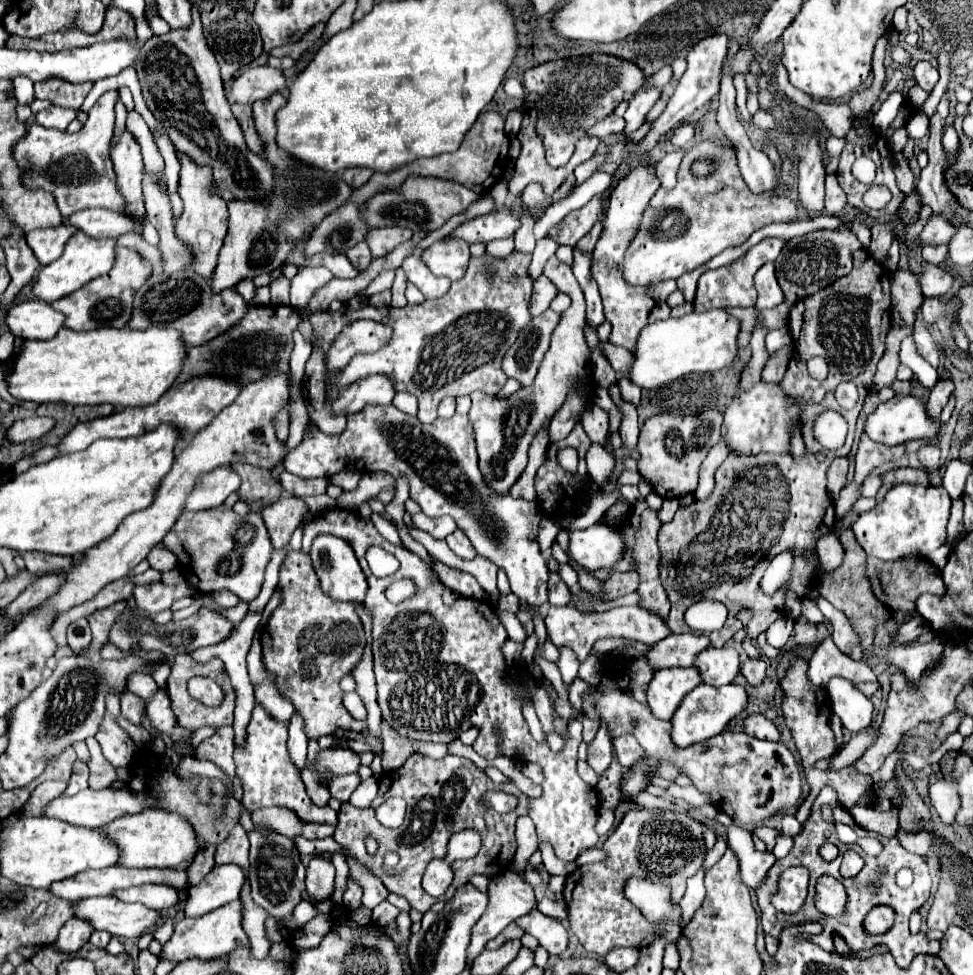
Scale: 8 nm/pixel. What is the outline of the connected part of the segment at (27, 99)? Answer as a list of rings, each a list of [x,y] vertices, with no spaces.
[[[18,76],[12,82],[14,82],[18,104],[32,104],[32,100],[34,100],[34,88],[32,88],[32,84],[34,82],[30,78],[24,78],[24,76]]]

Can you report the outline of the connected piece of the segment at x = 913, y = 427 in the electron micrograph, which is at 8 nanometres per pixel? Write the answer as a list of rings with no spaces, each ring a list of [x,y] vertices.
[[[894,396],[866,416],[864,430],[874,442],[896,446],[916,438],[936,438],[940,422],[930,422],[926,406],[914,396]]]

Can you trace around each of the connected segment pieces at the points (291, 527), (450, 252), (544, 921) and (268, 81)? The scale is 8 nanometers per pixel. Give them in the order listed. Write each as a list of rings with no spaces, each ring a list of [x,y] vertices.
[[[284,494],[278,502],[264,506],[262,518],[264,518],[264,524],[268,528],[274,548],[288,546],[292,532],[296,530],[296,526],[300,524],[300,520],[304,518],[306,512],[308,512],[306,504],[288,494]]]
[[[446,238],[424,250],[422,260],[432,270],[432,274],[446,276],[450,280],[460,280],[468,268],[470,250],[466,242]]]
[[[532,910],[530,914],[526,916],[520,916],[516,920],[516,924],[526,932],[526,934],[532,934],[542,948],[548,950],[548,954],[552,956],[558,956],[566,950],[568,946],[568,932],[564,928],[564,924],[556,918],[550,918],[550,916],[544,916],[540,910]]]
[[[248,68],[232,84],[226,86],[226,98],[230,104],[254,104],[256,100],[264,100],[274,92],[284,92],[286,84],[288,80],[278,68]]]

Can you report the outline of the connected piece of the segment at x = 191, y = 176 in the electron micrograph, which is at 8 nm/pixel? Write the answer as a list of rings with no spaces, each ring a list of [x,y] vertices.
[[[180,154],[178,160],[182,166],[178,194],[184,200],[184,212],[176,220],[174,232],[176,232],[176,238],[184,242],[188,250],[192,252],[190,270],[194,270],[204,280],[210,280],[216,268],[218,252],[224,244],[224,236],[228,230],[228,208],[222,198],[214,198],[214,194],[208,194],[208,190],[204,190],[204,186],[208,186],[208,174],[204,174],[204,170],[196,170],[196,166],[192,166],[192,160],[186,154]]]

